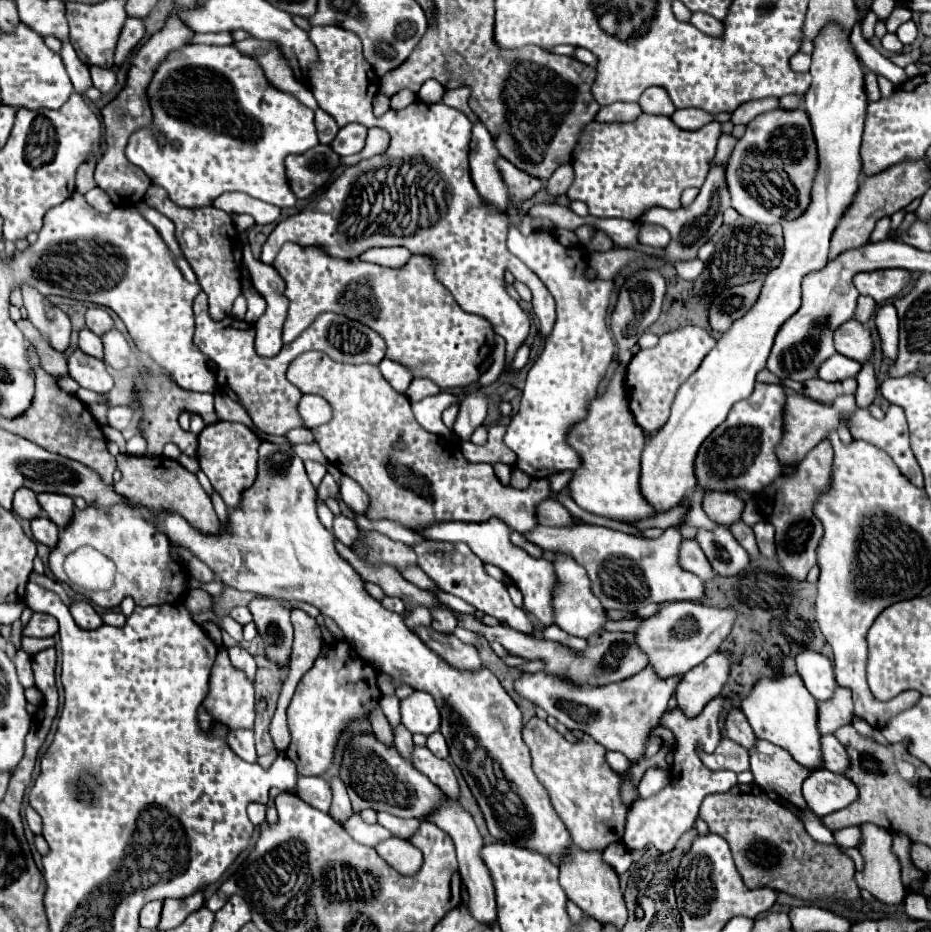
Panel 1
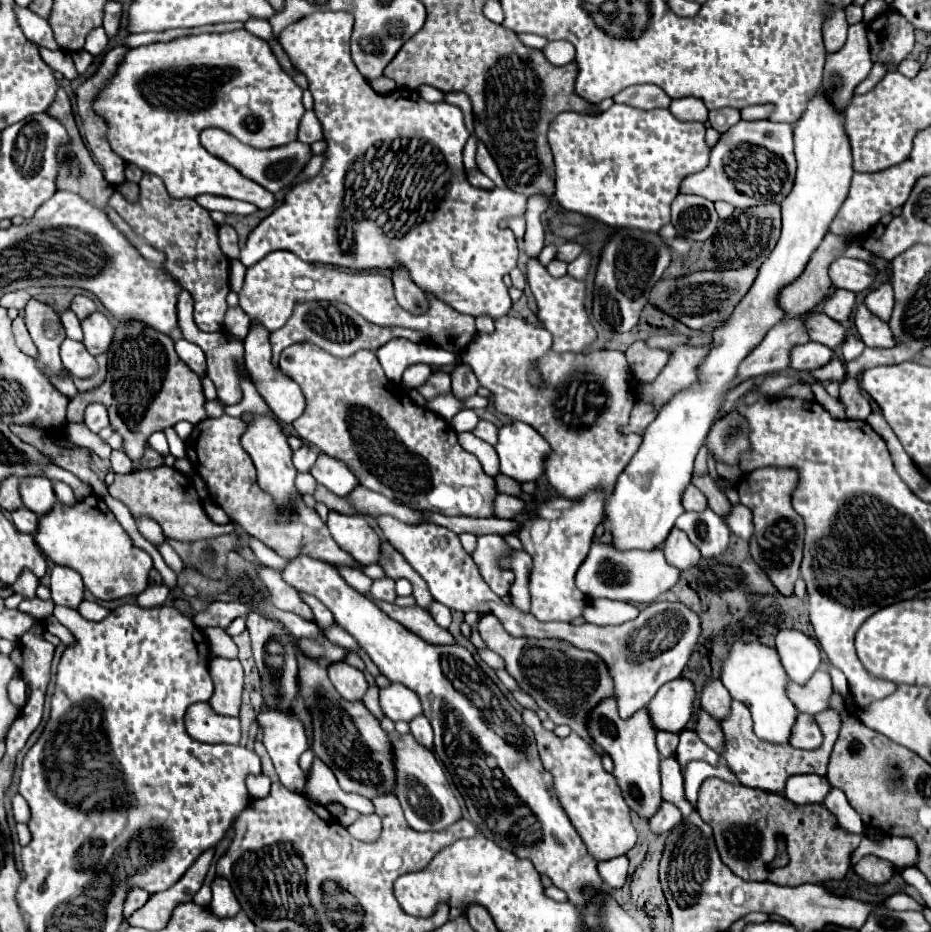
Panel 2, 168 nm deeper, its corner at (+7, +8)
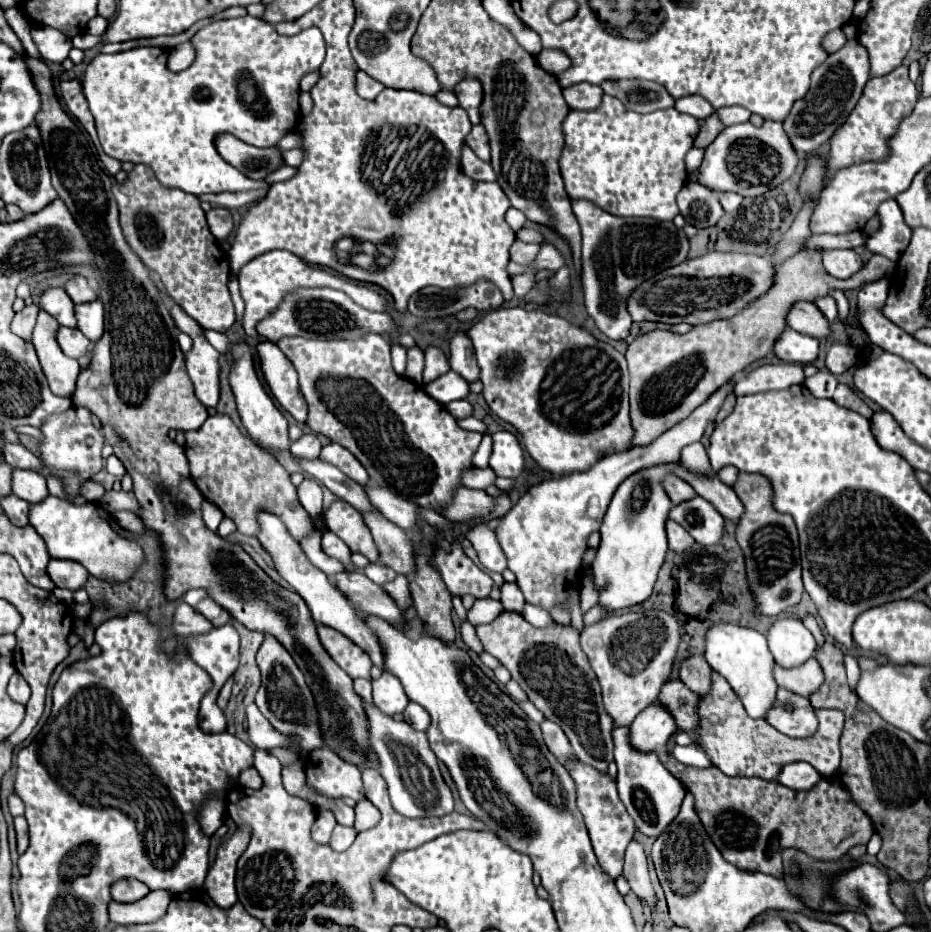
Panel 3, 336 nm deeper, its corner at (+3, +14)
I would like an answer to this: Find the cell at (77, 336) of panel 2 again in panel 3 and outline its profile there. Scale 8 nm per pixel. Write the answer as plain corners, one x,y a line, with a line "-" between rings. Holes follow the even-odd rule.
48,287
40,295
40,309
50,313
60,325
64,325
64,327
76,327
76,317
72,313
74,303
64,293
62,287

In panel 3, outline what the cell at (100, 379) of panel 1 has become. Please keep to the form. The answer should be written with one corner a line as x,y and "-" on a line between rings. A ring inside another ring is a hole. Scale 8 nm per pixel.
60,327
56,331
56,341
58,341
60,349
68,357
74,357
74,359
82,357
90,347
90,341
86,339
86,335
80,329
70,329
70,327

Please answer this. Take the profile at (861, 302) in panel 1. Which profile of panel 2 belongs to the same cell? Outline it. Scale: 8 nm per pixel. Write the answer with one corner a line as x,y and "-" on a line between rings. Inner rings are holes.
838,289
836,295
832,297
832,303
828,303
828,307
824,307
824,313
846,325
854,305
856,305
856,293
846,291
846,289

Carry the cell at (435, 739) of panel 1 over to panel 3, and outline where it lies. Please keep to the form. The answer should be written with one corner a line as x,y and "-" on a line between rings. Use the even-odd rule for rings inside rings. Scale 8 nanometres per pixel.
410,703
406,709
404,709
404,721
416,729
416,731
426,731
428,729
428,713
424,713
424,709
420,709
420,705
416,703

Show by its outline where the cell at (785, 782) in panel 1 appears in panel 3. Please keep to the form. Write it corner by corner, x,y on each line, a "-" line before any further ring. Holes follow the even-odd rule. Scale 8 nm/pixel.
712,671
712,689
700,697
696,705
698,727
692,729
694,743
710,757
712,765
730,777
764,777
776,779
780,767
794,761
810,763
822,777
832,777
840,765
840,733
844,727
844,713
838,709
818,709
818,731
806,739
790,739
772,729
764,719
752,719
744,713
740,699
732,693
732,687
724,677

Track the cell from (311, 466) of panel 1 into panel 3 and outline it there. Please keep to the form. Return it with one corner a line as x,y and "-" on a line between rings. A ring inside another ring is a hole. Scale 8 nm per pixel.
306,431
298,441
294,441
290,445
290,453
298,455
298,457
318,457
320,449
322,449
322,443
316,437
316,433
312,433
312,431

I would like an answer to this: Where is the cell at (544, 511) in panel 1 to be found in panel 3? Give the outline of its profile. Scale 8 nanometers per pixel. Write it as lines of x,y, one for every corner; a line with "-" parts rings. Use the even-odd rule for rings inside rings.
466,487
454,489
454,497
448,507
436,509
448,521
470,521
472,517
484,515
492,509
492,497
484,491
472,491

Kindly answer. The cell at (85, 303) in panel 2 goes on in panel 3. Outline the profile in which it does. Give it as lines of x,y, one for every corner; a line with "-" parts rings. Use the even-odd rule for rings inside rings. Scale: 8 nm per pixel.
74,275
66,285
64,285
68,297
74,301
74,303
88,303
88,301
94,301
96,299
96,291
88,285
86,277
82,275

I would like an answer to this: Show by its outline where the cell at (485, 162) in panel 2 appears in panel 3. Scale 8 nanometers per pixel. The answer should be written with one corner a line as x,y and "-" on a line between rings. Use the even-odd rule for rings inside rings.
474,125
472,131
466,135
464,143
482,159
482,161
490,161
490,145
488,145
488,135
486,129
482,125

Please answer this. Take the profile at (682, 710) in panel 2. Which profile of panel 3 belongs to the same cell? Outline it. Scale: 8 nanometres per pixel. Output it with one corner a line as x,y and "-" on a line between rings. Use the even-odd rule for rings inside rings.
650,705
630,725
630,745
636,751
650,753
658,747
666,747
670,735
674,735
676,731
678,729
672,721
672,715
660,705

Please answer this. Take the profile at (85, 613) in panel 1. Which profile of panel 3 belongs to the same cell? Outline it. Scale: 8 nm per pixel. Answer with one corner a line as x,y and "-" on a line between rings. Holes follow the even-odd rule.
50,559
48,577
52,579
52,583
56,587
64,587
64,589
76,591
76,589
84,587
88,571
76,561
54,561
54,559

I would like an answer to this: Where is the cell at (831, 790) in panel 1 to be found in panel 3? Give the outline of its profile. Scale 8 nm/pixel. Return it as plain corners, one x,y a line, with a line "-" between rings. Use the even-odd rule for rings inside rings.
788,763
780,769
778,781
792,789
810,789
810,785
816,785
816,781
820,781
820,773
804,763

